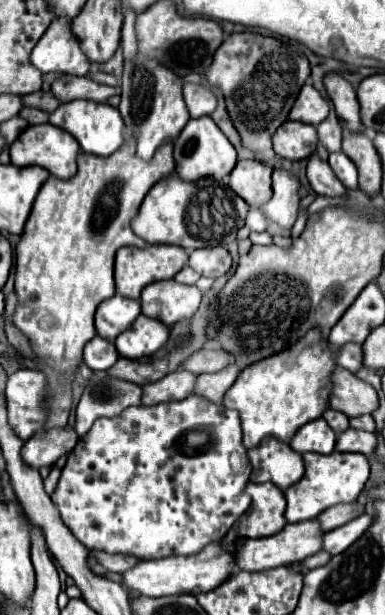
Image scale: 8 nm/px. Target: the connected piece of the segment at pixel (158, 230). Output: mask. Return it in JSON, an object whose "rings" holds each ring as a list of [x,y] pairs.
{"rings":[[[170,174],[162,180],[158,180],[150,192],[146,194],[140,210],[138,210],[138,216],[134,218],[134,232],[146,240],[148,244],[176,244],[176,246],[182,246],[186,250],[194,250],[194,248],[202,248],[202,246],[208,246],[210,242],[208,240],[200,240],[200,238],[194,238],[188,228],[186,228],[186,222],[184,222],[184,214],[186,214],[186,208],[188,208],[188,202],[190,198],[194,196],[196,192],[196,184],[194,182],[186,182],[182,178],[178,178],[176,174]]]}

